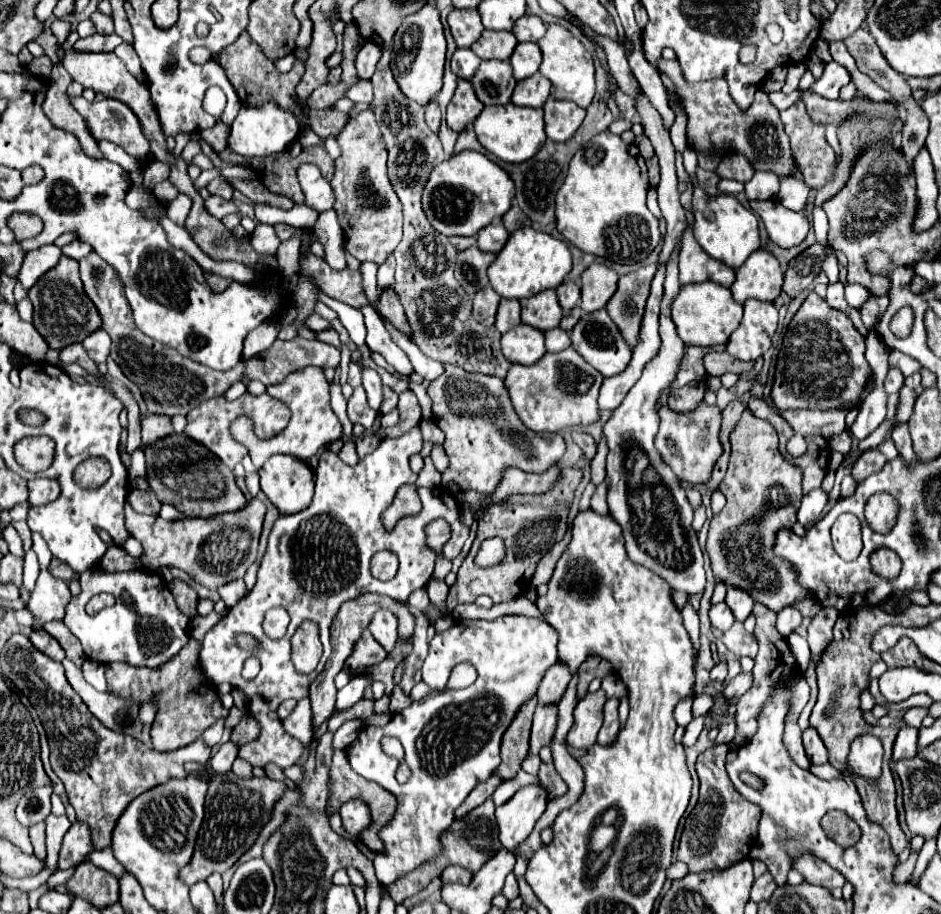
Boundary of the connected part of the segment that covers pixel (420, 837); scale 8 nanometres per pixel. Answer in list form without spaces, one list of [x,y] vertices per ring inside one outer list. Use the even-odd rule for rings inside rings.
[[[506,615],[494,621],[458,621],[448,631],[436,633],[430,641],[428,657],[424,659],[421,667],[422,679],[430,687],[430,692],[420,699],[414,701],[410,707],[402,709],[400,713],[394,713],[388,725],[364,727],[354,741],[346,749],[346,755],[350,759],[350,767],[362,775],[368,781],[378,783],[386,791],[390,791],[398,799],[398,809],[388,825],[384,825],[378,833],[380,841],[384,843],[384,851],[378,853],[374,859],[376,877],[382,885],[390,885],[404,877],[406,873],[414,871],[422,863],[436,859],[442,853],[440,837],[450,829],[454,823],[454,811],[464,803],[464,799],[470,795],[470,791],[486,781],[494,769],[500,765],[500,741],[508,725],[512,723],[512,717],[516,715],[516,709],[524,705],[530,697],[536,695],[540,677],[544,677],[546,669],[558,661],[556,651],[556,631],[542,619],[532,619],[526,615]],[[468,661],[476,667],[478,679],[468,689],[444,689],[444,693],[438,693],[436,689],[444,687],[448,683],[450,671],[454,665]],[[383,737],[396,737],[400,739],[404,747],[404,761],[410,769],[410,777],[406,783],[398,783],[394,773],[398,769],[398,761],[386,755],[382,750],[380,742]]]

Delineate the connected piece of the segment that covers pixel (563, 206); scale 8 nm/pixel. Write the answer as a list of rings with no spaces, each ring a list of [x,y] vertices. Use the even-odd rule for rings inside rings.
[[[602,131],[596,137],[592,137],[570,161],[566,181],[556,195],[558,231],[566,241],[576,245],[578,249],[604,257],[608,261],[614,263],[644,261],[660,241],[658,219],[646,207],[646,193],[648,193],[648,173],[636,145],[624,143],[620,135]]]

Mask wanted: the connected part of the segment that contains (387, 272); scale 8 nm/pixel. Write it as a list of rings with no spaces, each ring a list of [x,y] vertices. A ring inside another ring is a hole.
[[[390,255],[378,269],[378,287],[382,289],[384,285],[392,285],[392,283],[394,283],[394,269],[392,269],[392,255]]]

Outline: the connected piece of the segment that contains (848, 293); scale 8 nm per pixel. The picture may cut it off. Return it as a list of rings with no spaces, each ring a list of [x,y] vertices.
[[[859,284],[845,285],[845,299],[850,307],[859,308],[870,296],[867,288]]]

